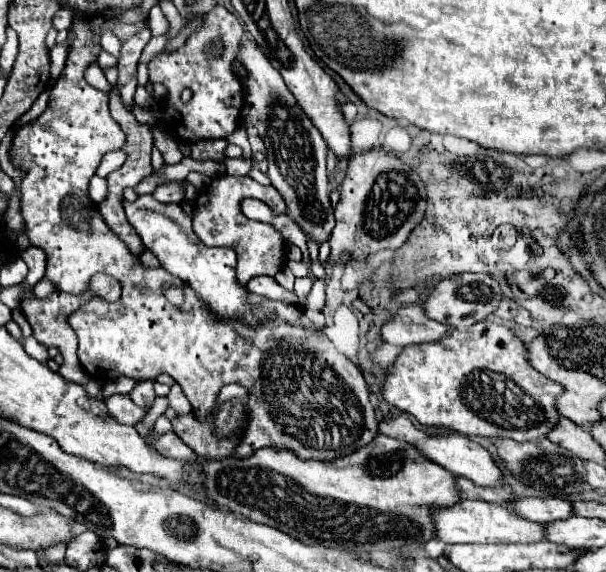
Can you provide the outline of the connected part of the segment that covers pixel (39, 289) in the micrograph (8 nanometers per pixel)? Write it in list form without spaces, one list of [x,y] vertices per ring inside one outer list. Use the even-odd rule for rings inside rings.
[[[42,279],[42,281],[38,281],[38,283],[34,285],[32,295],[34,295],[34,297],[48,297],[48,295],[54,293],[54,291],[56,291],[56,287],[52,287],[48,279]]]

